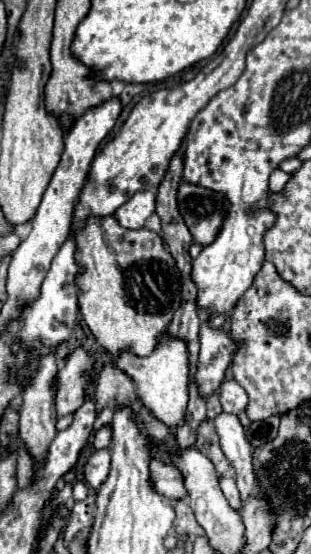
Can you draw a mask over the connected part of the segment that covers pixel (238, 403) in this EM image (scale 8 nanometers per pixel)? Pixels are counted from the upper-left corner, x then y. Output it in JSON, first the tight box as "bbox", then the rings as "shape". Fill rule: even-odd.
{"bbox":[218,378,248,414],"shape":[[[226,378],[226,380],[220,384],[218,396],[220,396],[220,404],[222,404],[222,410],[224,410],[224,412],[238,414],[238,412],[246,410],[248,396],[246,396],[244,388],[242,388],[240,384],[236,384],[236,380]]]}

